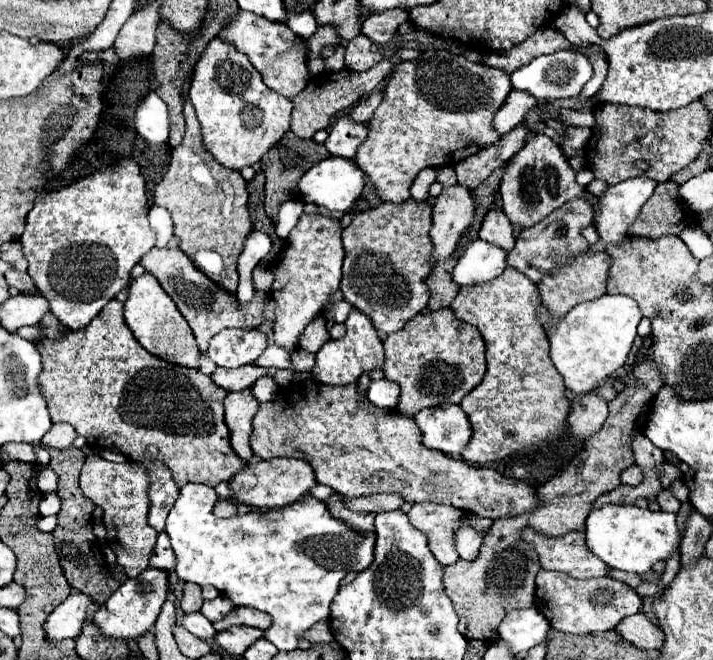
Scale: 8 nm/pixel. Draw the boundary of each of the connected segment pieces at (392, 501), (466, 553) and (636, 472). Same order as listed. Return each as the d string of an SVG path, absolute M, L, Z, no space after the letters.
M373 494L373 496L359 496L359 498L343 498L345 506L355 512L385 512L397 510L403 504L403 498L397 494Z
M463 526L457 534L455 534L455 548L459 552L459 556L463 560L475 560L477 554L479 554L479 546L483 542L483 536L485 534L479 534L475 532L473 528L467 528Z
M635 464L635 466L629 466L629 468L621 474L621 484L637 486L637 484L641 484L641 482L643 482L643 472L641 472L641 468L637 468L637 464Z

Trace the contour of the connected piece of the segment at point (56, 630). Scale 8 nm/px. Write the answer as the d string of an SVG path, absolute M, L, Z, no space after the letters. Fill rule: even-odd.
M73 590L73 594L59 604L45 622L49 642L77 638L81 634L83 622L91 616L91 608L95 608L95 600L89 594Z

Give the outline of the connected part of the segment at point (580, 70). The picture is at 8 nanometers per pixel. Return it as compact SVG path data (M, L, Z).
M559 50L553 54L537 56L523 68L517 68L517 72L511 74L511 82L515 90L531 92L537 99L544 98L571 98L581 92L585 82L593 76L593 66L589 58L579 50Z

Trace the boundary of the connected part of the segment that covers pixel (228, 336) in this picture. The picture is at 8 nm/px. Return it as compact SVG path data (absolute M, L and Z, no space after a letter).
M221 330L207 348L207 356L221 368L253 364L267 348L267 336L259 330Z

